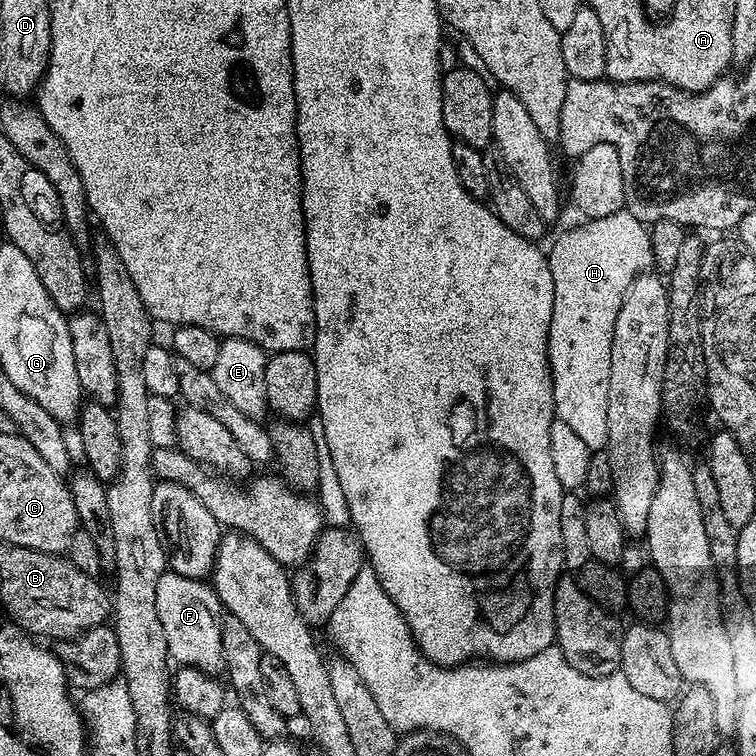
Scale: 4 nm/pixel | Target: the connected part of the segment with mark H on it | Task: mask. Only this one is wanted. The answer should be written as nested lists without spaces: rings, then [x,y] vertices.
[[[627,210],[609,214],[606,218],[594,218],[580,222],[577,228],[568,228],[552,244],[552,249],[547,249],[546,255],[550,274],[554,278],[554,308],[550,314],[550,334],[548,335],[548,365],[552,371],[552,393],[554,394],[554,416],[555,419],[566,422],[586,442],[586,446],[592,449],[607,449],[609,427],[606,426],[606,398],[610,394],[610,342],[614,342],[614,322],[618,322],[618,310],[622,310],[622,302],[626,290],[634,282],[638,275],[647,273],[653,267],[652,251],[650,250],[649,225],[644,221],[634,218]]]

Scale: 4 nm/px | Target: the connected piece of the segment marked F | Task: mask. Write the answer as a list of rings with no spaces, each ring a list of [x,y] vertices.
[[[165,570],[162,578],[158,578],[154,602],[158,605],[158,622],[162,622],[162,634],[166,634],[169,657],[180,666],[219,673],[224,668],[220,633],[222,605],[211,583]]]

